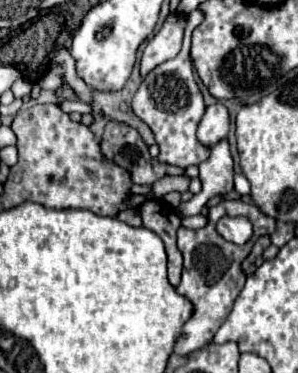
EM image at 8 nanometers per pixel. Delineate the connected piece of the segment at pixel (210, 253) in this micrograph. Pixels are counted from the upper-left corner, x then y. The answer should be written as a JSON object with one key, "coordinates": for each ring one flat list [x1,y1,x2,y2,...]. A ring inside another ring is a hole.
{"coordinates":[[218,203,216,207,210,209,206,227,198,229,198,231,184,229,184,227,178,229,178,249,184,255,184,271,182,271,182,281,176,287,176,291,194,303,194,315,190,317,190,321,186,321,184,337,180,337,176,341,174,353,190,355,194,351,200,351,202,347,206,347,212,341,212,337,216,335,216,331,220,329,224,319,228,317,228,313,234,305,234,299,246,281,246,273,242,271,242,261,248,259,252,245,258,237,272,235,274,227,276,227,276,221,272,217,268,217,256,209,256,215,252,217,252,225,254,225,252,239,246,245,234,245,216,233,216,223,224,215,226,215,224,203]]}

